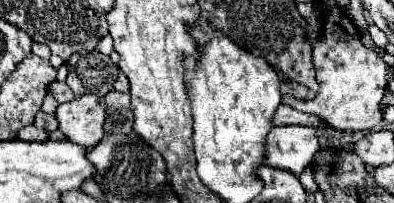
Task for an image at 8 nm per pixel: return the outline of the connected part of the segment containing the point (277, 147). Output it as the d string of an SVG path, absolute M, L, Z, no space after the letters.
M307 125L273 127L265 143L265 163L301 175L319 149L317 129Z

